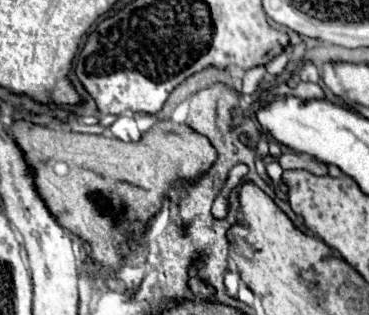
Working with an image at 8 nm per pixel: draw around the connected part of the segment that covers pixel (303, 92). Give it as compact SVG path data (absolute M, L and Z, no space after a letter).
M299 82L299 84L293 88L293 94L295 94L295 96L313 98L313 96L321 96L323 90L321 90L319 84L313 84L313 82Z

